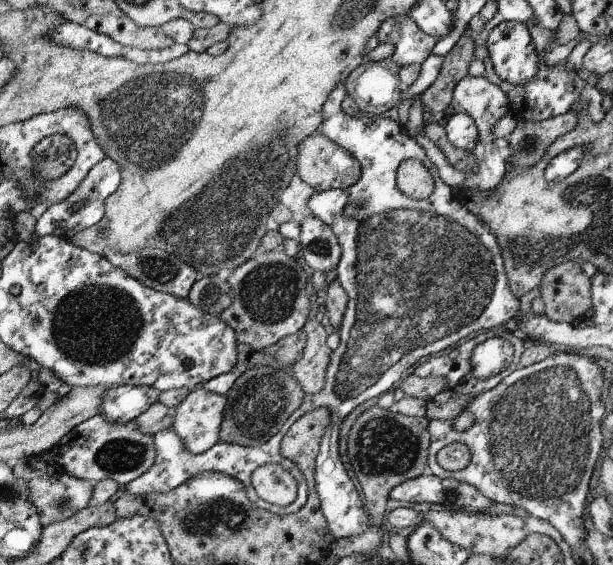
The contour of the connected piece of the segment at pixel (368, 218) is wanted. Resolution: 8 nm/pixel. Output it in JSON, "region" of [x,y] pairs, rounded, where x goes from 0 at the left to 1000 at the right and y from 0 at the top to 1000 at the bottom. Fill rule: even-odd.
{"region":[[[563,145],[553,147],[527,186],[527,216],[519,234],[537,248],[561,258],[589,296],[584,322],[568,335],[537,335],[515,340],[499,361],[506,382],[517,384],[532,396],[550,419],[556,460],[548,471],[550,496],[568,524],[568,540],[558,575],[555,577],[555,611],[540,623],[540,634],[530,657],[527,687],[515,696],[499,696],[493,717],[467,743],[465,754],[429,789],[409,793],[380,784],[357,781],[338,800],[316,805],[305,800],[290,772],[279,761],[258,765],[250,772],[253,791],[253,818],[250,825],[227,846],[206,857],[207,871],[220,878],[245,873],[271,873],[295,860],[316,842],[333,835],[356,835],[387,848],[400,865],[403,881],[419,897],[437,903],[444,910],[481,910],[502,883],[501,853],[483,818],[471,818],[458,804],[458,784],[467,765],[480,745],[511,724],[530,720],[540,731],[540,750],[533,756],[530,775],[515,821],[515,864],[525,908],[532,917],[537,938],[545,954],[574,950],[594,943],[604,935],[607,922],[591,892],[591,881],[581,867],[571,842],[555,814],[553,782],[555,752],[563,740],[587,715],[607,708],[623,696],[639,690],[646,676],[653,676],[656,662],[675,648],[685,634],[728,619],[747,609],[754,598],[770,595],[770,589],[804,584],[806,581],[830,581],[838,572],[838,561],[850,550],[850,535],[837,524],[821,467],[821,455],[799,404],[754,365],[737,343],[737,336],[716,315],[713,297],[698,280],[692,262],[672,246],[649,216],[636,209],[579,209],[561,200],[558,179],[566,168]],[[661,281],[684,281],[710,315],[708,354],[677,354],[661,347],[648,329],[648,303]],[[582,359],[586,373],[577,381],[564,381],[564,365]],[[436,819],[457,821],[485,848],[488,864],[481,888],[471,896],[440,892],[418,876],[409,860],[408,842],[418,828]]]}

